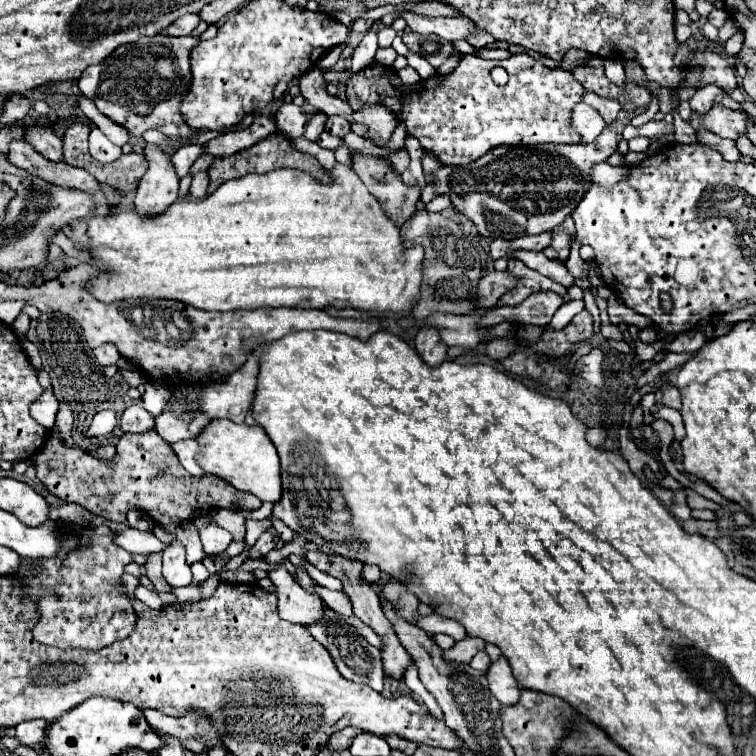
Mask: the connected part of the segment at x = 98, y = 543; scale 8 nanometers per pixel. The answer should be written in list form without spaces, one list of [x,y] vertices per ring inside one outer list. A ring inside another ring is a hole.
[[[98,526],[88,534],[90,546],[78,546],[78,550],[72,552],[64,546],[56,560],[34,562],[40,570],[34,578],[22,578],[24,590],[38,602],[40,620],[34,628],[34,636],[40,644],[100,650],[116,640],[124,640],[136,626],[136,614],[120,586],[124,566],[132,562],[130,552],[112,544],[114,532],[108,526]],[[54,592],[58,592],[58,596],[54,596]]]

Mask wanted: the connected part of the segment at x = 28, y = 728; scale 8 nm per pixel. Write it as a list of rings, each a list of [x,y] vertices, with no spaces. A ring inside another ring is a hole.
[[[28,720],[28,722],[20,722],[16,726],[16,740],[24,746],[36,746],[44,740],[44,730],[50,728],[52,722],[48,720]]]

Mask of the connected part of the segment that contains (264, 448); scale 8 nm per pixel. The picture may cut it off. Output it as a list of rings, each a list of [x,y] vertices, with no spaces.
[[[212,420],[196,438],[200,452],[196,456],[200,468],[206,474],[218,476],[232,484],[236,490],[250,492],[260,500],[278,502],[282,496],[280,486],[280,460],[272,440],[264,432],[262,426],[246,426],[234,424],[228,420]]]

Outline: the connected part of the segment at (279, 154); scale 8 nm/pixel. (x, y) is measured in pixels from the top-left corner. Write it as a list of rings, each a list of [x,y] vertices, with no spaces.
[[[274,132],[270,134],[268,138],[260,140],[258,144],[246,148],[246,150],[240,150],[238,154],[232,154],[228,158],[214,158],[214,162],[210,164],[208,168],[208,176],[210,176],[210,186],[208,186],[208,196],[224,182],[228,180],[234,180],[234,178],[242,178],[246,174],[266,174],[266,172],[272,172],[272,170],[280,170],[280,168],[296,168],[296,170],[302,170],[302,172],[308,172],[310,176],[314,176],[318,182],[322,184],[332,184],[332,176],[320,166],[320,162],[310,156],[310,154],[304,154],[300,150],[296,150],[292,146],[292,140],[286,138],[284,134],[280,132]]]

